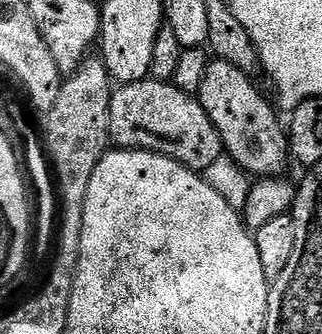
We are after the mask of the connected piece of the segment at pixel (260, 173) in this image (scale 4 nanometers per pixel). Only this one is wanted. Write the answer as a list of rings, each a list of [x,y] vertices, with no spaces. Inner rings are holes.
[[[226,59],[210,62],[207,77],[203,77],[203,85],[199,98],[207,117],[211,117],[211,125],[221,138],[221,145],[226,156],[229,156],[253,177],[273,177],[290,158],[289,141],[286,128],[277,120],[278,112],[274,104],[261,96],[254,80],[231,65]]]

